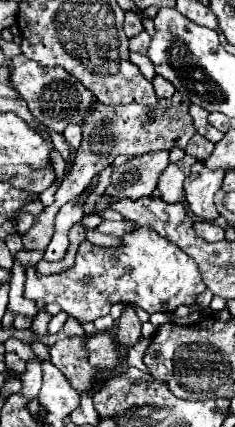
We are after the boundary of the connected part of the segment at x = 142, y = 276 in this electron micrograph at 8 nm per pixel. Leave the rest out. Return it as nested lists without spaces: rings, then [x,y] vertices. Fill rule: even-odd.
[[[138,226],[126,232],[122,244],[116,248],[98,248],[94,244],[80,244],[76,262],[70,270],[38,278],[34,266],[26,268],[24,296],[42,304],[60,304],[64,312],[80,322],[94,322],[110,312],[112,304],[132,302],[148,314],[174,312],[178,306],[194,304],[196,296],[206,290],[198,266],[178,246],[158,236],[152,228]]]

